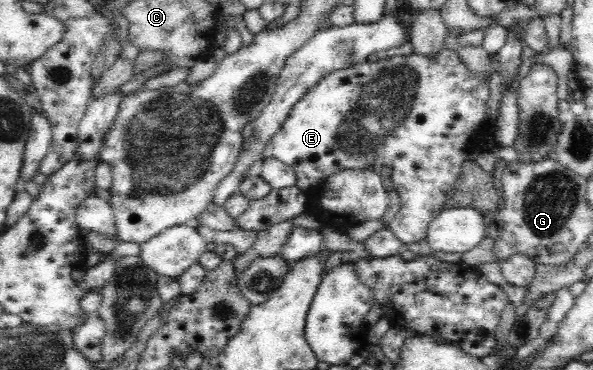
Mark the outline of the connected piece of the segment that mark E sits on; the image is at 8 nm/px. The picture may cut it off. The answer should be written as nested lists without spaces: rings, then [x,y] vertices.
[[[445,44],[439,49],[438,54],[431,57],[413,53],[410,55],[387,56],[372,62],[365,59],[365,61],[355,63],[351,67],[330,71],[327,75],[321,76],[308,90],[305,90],[304,94],[293,104],[285,121],[278,127],[275,135],[269,140],[267,147],[265,147],[265,153],[267,156],[273,156],[285,163],[289,168],[292,168],[293,172],[295,172],[295,178],[297,178],[295,186],[306,192],[317,185],[319,181],[326,179],[329,175],[336,175],[341,171],[391,168],[392,175],[390,178],[401,205],[399,212],[388,227],[396,234],[398,239],[403,241],[403,244],[418,242],[428,237],[429,225],[446,209],[446,204],[453,199],[458,190],[458,182],[466,162],[463,151],[473,148],[479,148],[481,151],[484,149],[491,150],[491,147],[495,145],[495,139],[493,139],[495,124],[487,123],[487,109],[489,109],[487,103],[489,103],[489,99],[491,99],[491,91],[489,90],[488,79],[469,70],[456,54],[456,50],[452,50]]]

